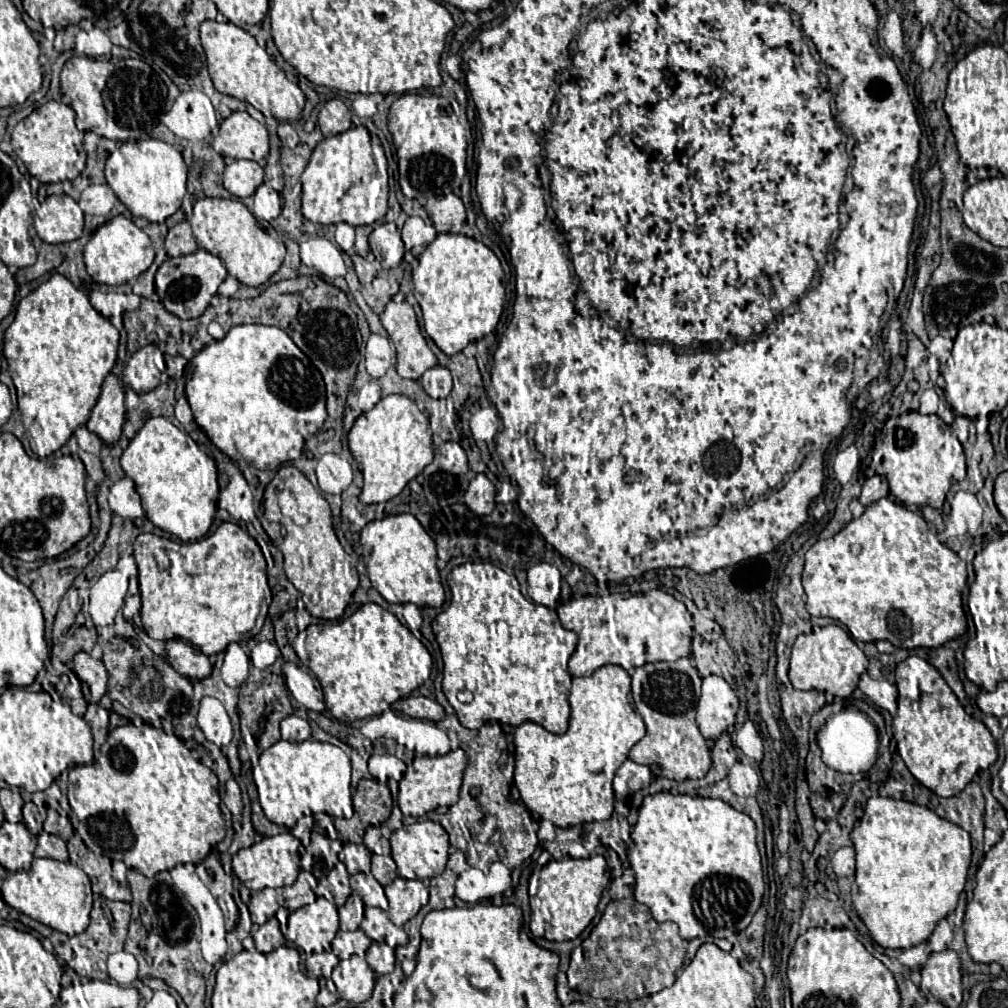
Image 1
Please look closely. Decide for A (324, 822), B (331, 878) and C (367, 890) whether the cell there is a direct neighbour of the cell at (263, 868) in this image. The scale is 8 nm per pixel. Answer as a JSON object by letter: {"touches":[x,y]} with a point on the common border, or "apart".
{"A":"apart","B":"apart","C":"apart"}

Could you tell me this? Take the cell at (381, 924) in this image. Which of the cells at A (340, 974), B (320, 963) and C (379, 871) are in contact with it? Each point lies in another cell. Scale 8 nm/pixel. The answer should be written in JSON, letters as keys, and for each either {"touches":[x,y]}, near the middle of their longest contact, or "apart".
{"A":"apart","B":"apart","C":"apart"}

